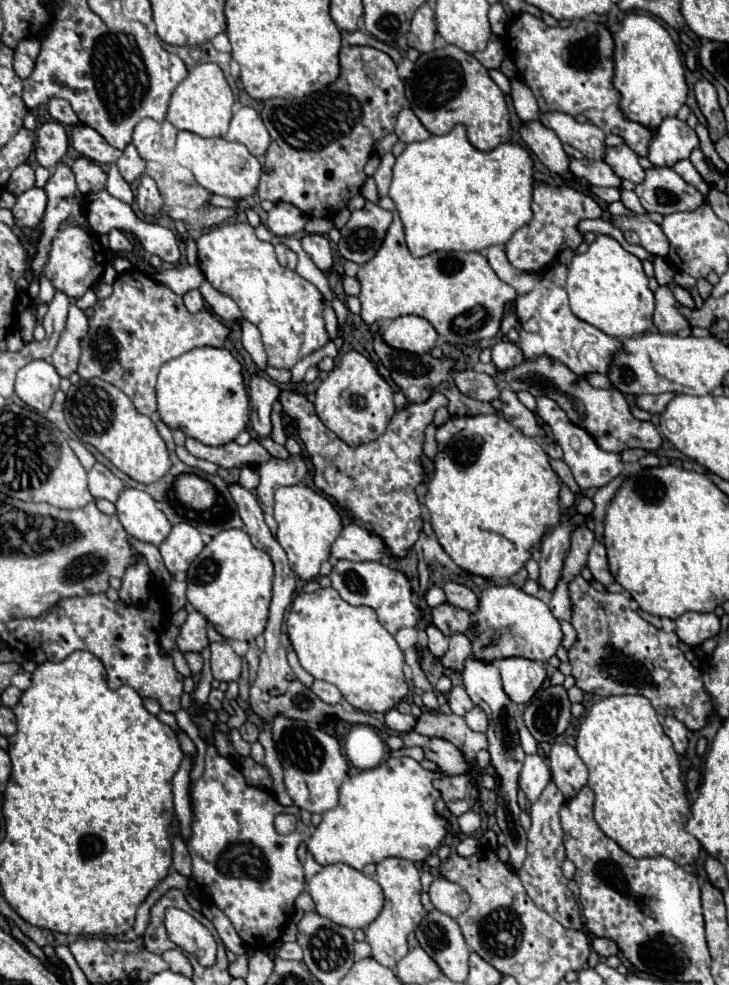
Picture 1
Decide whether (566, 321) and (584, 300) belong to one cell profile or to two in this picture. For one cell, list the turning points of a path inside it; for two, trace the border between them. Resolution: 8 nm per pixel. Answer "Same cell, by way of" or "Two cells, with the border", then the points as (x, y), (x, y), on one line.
Two cells, with the border (568, 296), (569, 305), (574, 316), (595, 326), (604, 334), (622, 341)

